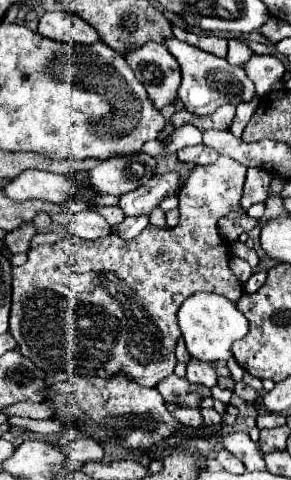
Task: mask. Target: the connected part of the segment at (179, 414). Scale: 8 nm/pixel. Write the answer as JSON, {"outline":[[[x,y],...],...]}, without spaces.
{"outline":[[[169,404],[167,408],[169,408],[169,412],[171,412],[183,426],[189,426],[189,428],[201,428],[201,426],[203,426],[203,418],[201,418],[201,414],[199,414],[199,408],[173,406],[173,404]]]}

